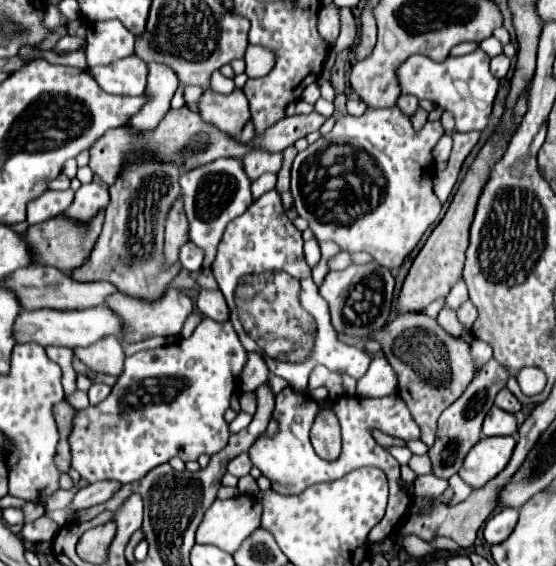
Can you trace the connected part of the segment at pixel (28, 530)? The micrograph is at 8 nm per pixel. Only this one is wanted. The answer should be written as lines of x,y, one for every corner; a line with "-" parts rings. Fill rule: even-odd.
42,516
34,522
24,524
22,536
26,542
50,542
58,534
58,530
60,530
60,526
54,520

